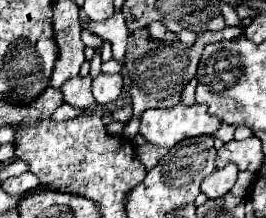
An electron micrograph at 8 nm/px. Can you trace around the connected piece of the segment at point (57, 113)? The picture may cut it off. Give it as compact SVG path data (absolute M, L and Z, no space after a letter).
M62 104L60 108L56 108L54 110L54 114L52 114L52 120L66 120L66 118L74 118L74 116L78 116L78 114L82 114L82 110L76 110L76 108L70 108L68 104Z

